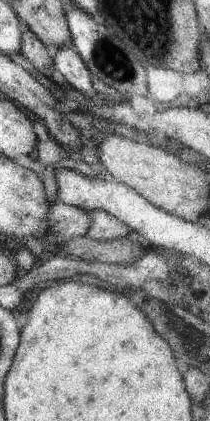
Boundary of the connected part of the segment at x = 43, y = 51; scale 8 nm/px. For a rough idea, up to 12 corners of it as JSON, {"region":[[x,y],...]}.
{"region":[[25,24],[18,54],[49,78],[52,50]]}

